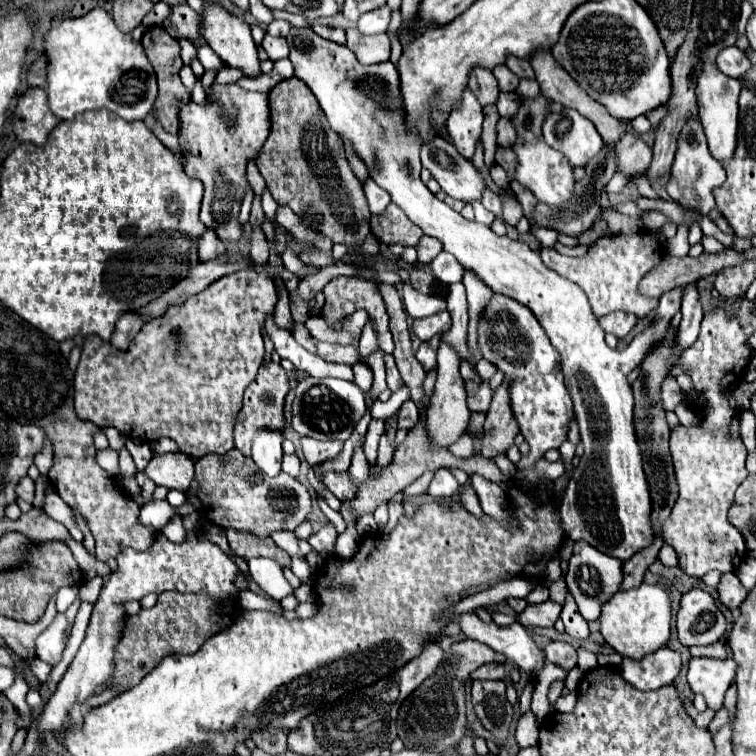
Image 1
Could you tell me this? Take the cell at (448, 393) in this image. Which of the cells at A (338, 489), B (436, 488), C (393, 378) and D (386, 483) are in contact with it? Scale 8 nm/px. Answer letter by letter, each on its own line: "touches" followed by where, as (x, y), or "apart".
A: apart
B: apart
C: apart
D: touches (431, 438)

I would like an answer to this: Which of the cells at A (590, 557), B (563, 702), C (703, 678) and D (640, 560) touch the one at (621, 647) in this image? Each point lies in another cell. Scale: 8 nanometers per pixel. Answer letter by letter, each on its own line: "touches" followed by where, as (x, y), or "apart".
A: touches (604, 603)
B: apart
C: apart
D: touches (631, 587)

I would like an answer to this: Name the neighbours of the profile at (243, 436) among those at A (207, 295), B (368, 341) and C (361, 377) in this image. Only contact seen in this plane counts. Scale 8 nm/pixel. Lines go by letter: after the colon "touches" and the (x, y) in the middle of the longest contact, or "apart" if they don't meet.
A: touches (242, 402)
B: apart
C: apart

